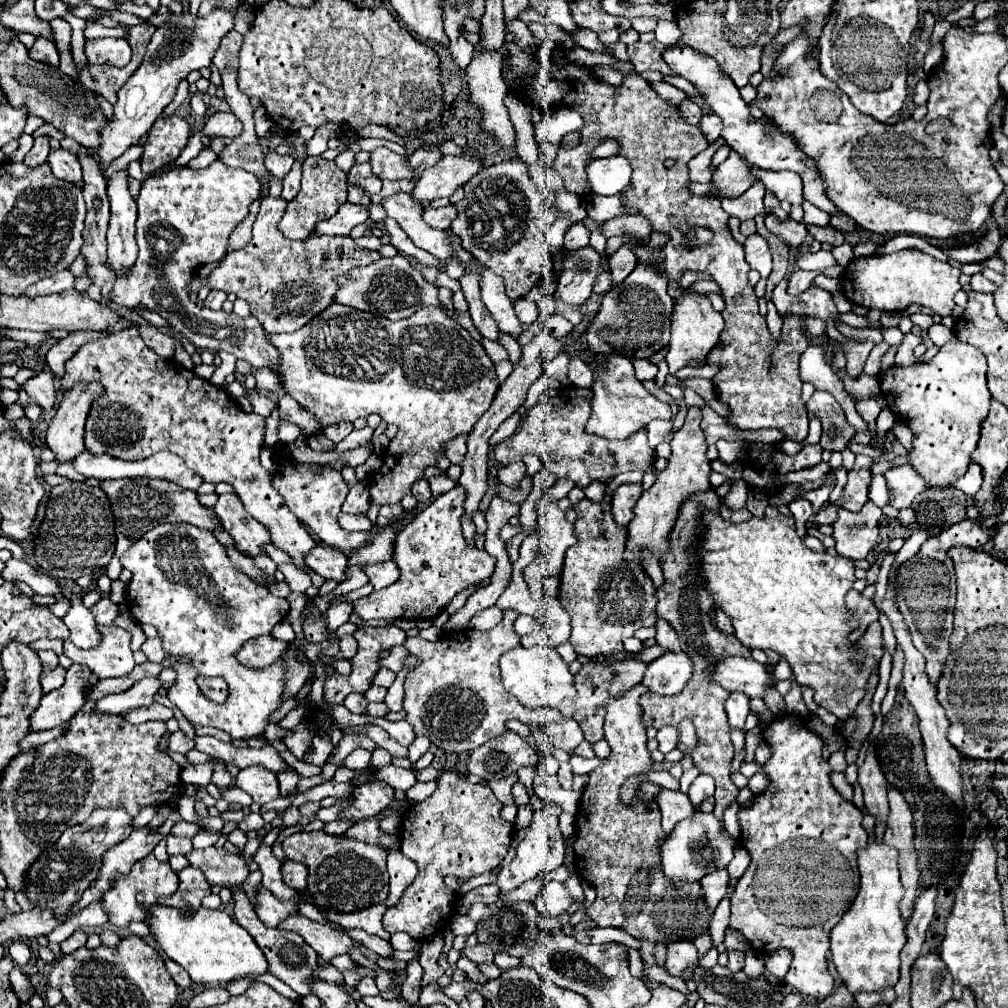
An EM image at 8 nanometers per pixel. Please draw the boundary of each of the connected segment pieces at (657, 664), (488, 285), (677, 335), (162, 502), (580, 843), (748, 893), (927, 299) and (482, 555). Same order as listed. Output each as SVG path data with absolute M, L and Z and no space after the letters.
M665 652L653 660L643 676L643 686L659 696L671 696L683 690L691 678L691 660L685 652Z
M485 266L479 272L481 272L481 300L497 320L499 330L511 336L519 336L523 332L523 324L519 322L513 304L505 294L503 280Z
M685 294L677 300L673 320L671 320L671 342L667 350L669 374L673 376L677 370L689 366L693 360L701 362L709 354L709 350L719 342L719 334L725 322L719 312L713 310L711 302L703 294Z
M121 478L121 480L101 480L99 488L107 494L111 502L111 512L115 516L115 534L117 534L117 550L119 556L137 542L145 532L155 528L159 522L189 522L205 530L217 530L221 524L217 516L199 504L197 494L181 488L169 480L153 480L153 478Z
M637 684L635 688L631 688L629 692L625 692L623 696L611 700L607 704L607 716L605 716L605 740L611 746L611 754L617 754L617 758L609 758L605 766L593 770L589 774L589 784L585 786L581 800L579 800L579 818L575 820L575 872L577 876L587 882L589 886L595 888L597 892L597 900L593 902L593 906L587 910L587 914L595 920L597 926L615 926L625 930L627 934L631 934L633 938L637 938L641 942L641 960L643 960L643 976L641 980L645 980L647 988L663 988L663 982L655 982L647 976L647 970L651 966L655 966L655 944L671 944L671 942L681 942L681 940L695 940L699 934L709 930L709 912L707 912L707 904L703 904L703 900L699 900L701 896L701 882L679 882L679 880L667 880L667 876L663 876L663 872L659 872L659 844L663 844L663 840L667 838L663 828L661 828L661 812L657 806L657 798L645 800L641 794L641 784L639 782L635 796L631 800L631 804L623 804L621 802L621 786L631 778L631 776L641 776L641 774L649 774L653 760L651 754L645 746L647 736L645 736L645 728L641 722L641 708L639 708L639 696L647 692L641 684Z
M777 716L763 732L765 742L773 748L773 756L765 762L765 774L771 784L767 792L753 798L749 810L739 810L741 844L749 850L751 864L739 878L731 896L731 930L741 932L757 952L771 954L777 948L791 948L793 964L785 980L803 996L825 998L833 990L833 976L827 970L829 932L851 908L859 892L857 850L867 846L867 830L863 828L863 812L843 800L829 784L829 764L821 756L823 740L807 730L797 716Z
M905 248L893 254L851 260L841 274L841 286L853 304L861 304L869 310L877 308L885 312L899 312L909 304L919 304L931 308L939 316L951 316L955 308L953 296L961 290L959 276L959 268L939 262L917 248Z
M455 486L447 494L441 494L435 498L425 510L421 510L413 522L409 522L399 534L397 540L393 542L393 562L397 564L401 576L395 584L383 588L383 590L373 590L369 596L363 596L353 602L353 614L357 614L361 620L397 620L397 618L411 618L411 620L433 620L435 616L441 614L441 610L453 600L453 596L493 574L495 568L495 558L489 556L485 550L469 548L465 544L463 532L461 532L461 516L463 516L463 500L465 500L465 488Z

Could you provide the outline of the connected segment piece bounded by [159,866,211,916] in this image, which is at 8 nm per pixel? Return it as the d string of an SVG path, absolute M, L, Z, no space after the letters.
M187 866L177 876L179 876L177 892L169 898L161 898L159 904L161 906L175 906L175 908L181 908L181 910L185 908L187 916L191 916L195 910L199 910L201 900L211 894L211 886L207 884L203 872L199 872L193 866Z

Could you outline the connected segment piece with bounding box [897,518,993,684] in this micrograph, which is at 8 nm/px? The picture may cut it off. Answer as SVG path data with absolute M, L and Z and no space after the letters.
M963 520L953 524L949 530L941 532L939 536L931 536L921 550L901 564L897 570L897 608L905 618L905 624L911 632L915 648L925 656L927 660L927 676L931 678L931 684L937 684L941 678L941 670L945 666L945 658L949 654L949 636L953 632L953 608L955 608L955 570L953 562L947 556L947 550L951 546L969 546L969 548L981 548L985 542L989 542L993 528L983 530L979 526L979 520Z

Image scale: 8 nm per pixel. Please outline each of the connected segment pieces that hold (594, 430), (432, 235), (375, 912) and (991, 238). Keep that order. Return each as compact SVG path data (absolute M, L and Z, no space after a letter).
M619 354L609 356L607 370L593 374L593 398L591 398L591 418L587 422L587 434L605 438L605 440L627 440L631 434L643 430L651 420L671 420L673 412L671 406L651 396L643 384L635 378L635 370L629 358L623 358Z
M397 192L393 196L387 196L381 200L381 206L385 208L389 218L395 218L399 222L399 226L405 230L405 234L413 240L413 244L417 248L427 250L429 254L433 254L439 260L447 260L451 254L455 254L463 266L471 264L473 256L467 250L463 250L463 248L453 250L449 246L445 230L433 230L423 222L423 218L421 218L423 206L413 202L409 194Z
M381 902L381 904L375 904L375 906L371 906L371 908L359 910L359 912L349 912L349 914L323 912L323 914L325 914L329 920L339 922L339 924L345 926L345 928L361 928L361 930L365 930L367 934L375 934L375 936L381 936L381 938L389 938L389 934L385 932L383 924L381 924L381 916L385 914L383 902Z
M991 228L977 244L973 246L965 246L965 248L951 248L951 250L945 250L949 254L949 258L965 264L977 264L977 262L985 262L989 260L991 256L997 254L999 250L999 240L1003 240L1001 232L997 228Z

